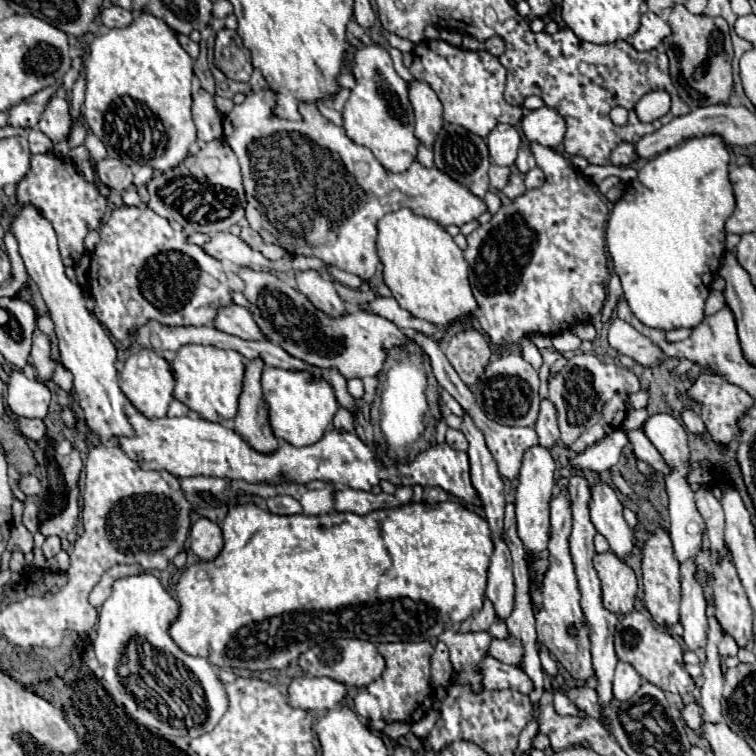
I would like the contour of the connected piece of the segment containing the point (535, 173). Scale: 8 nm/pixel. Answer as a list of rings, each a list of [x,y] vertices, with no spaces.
[[[534,168],[530,172],[526,172],[524,176],[524,182],[526,182],[526,188],[532,190],[532,188],[540,188],[544,184],[544,172],[540,168]]]

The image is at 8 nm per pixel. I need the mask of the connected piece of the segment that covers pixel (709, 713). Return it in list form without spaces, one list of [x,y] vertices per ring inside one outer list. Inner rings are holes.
[[[708,604],[708,624],[710,624],[710,632],[708,632],[708,646],[706,646],[706,664],[702,668],[704,672],[704,682],[700,688],[700,706],[704,710],[702,718],[710,720],[710,724],[718,724],[718,720],[722,720],[720,714],[720,698],[722,698],[722,672],[720,672],[720,654],[716,650],[718,640],[724,636],[718,620],[714,618],[714,608],[712,604]]]

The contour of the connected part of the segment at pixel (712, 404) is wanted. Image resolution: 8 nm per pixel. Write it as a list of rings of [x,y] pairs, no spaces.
[[[700,374],[688,394],[690,394],[692,402],[702,406],[700,414],[702,414],[702,420],[706,424],[706,430],[708,430],[710,438],[718,444],[728,444],[738,436],[736,422],[746,412],[746,408],[750,408],[754,404],[754,398],[748,392],[744,392],[742,388],[726,382],[718,374]]]

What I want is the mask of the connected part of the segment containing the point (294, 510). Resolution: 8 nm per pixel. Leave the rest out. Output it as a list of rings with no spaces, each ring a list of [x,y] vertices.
[[[274,496],[274,498],[268,498],[266,504],[268,504],[268,510],[272,514],[286,514],[286,516],[302,514],[300,502],[294,500],[292,496]]]

